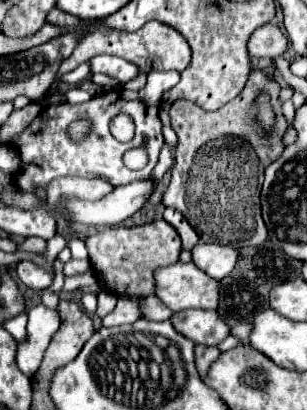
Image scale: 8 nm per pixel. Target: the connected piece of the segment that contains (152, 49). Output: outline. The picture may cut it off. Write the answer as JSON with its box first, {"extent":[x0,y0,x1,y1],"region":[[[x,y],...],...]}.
{"extent":[50,20,191,94],"region":[[[151,20],[147,22],[143,28],[139,28],[137,32],[121,32],[121,30],[105,30],[105,28],[93,28],[83,40],[81,44],[75,48],[75,52],[65,59],[65,63],[61,63],[55,80],[51,85],[50,92],[55,94],[58,92],[58,85],[60,83],[60,77],[74,70],[79,64],[91,60],[91,56],[101,56],[101,54],[113,54],[113,56],[119,56],[119,58],[125,58],[127,62],[135,64],[139,68],[139,76],[131,82],[127,82],[123,88],[125,90],[139,91],[146,84],[147,74],[151,70],[177,70],[177,72],[183,72],[187,66],[189,66],[189,60],[191,60],[191,50],[189,50],[189,44],[187,40],[169,24],[163,24],[159,20]]]}

